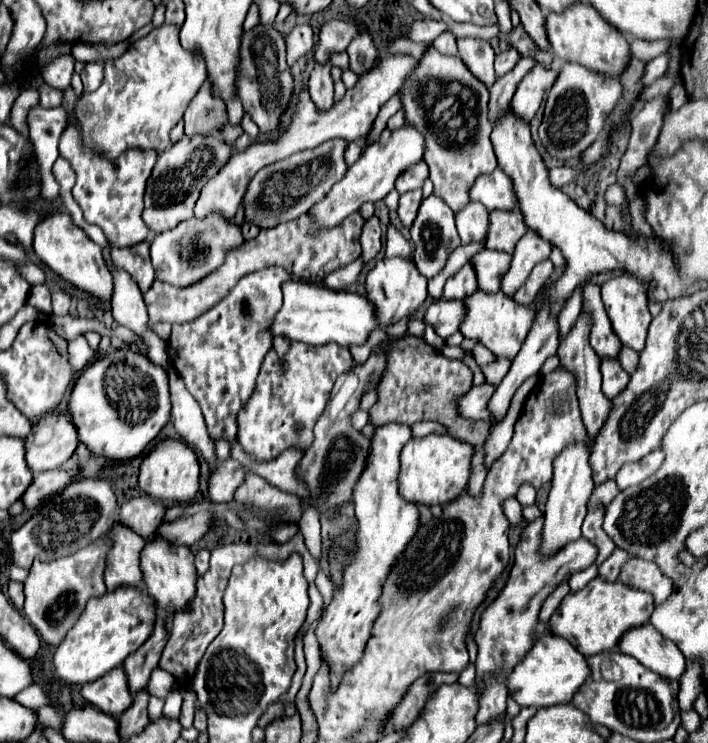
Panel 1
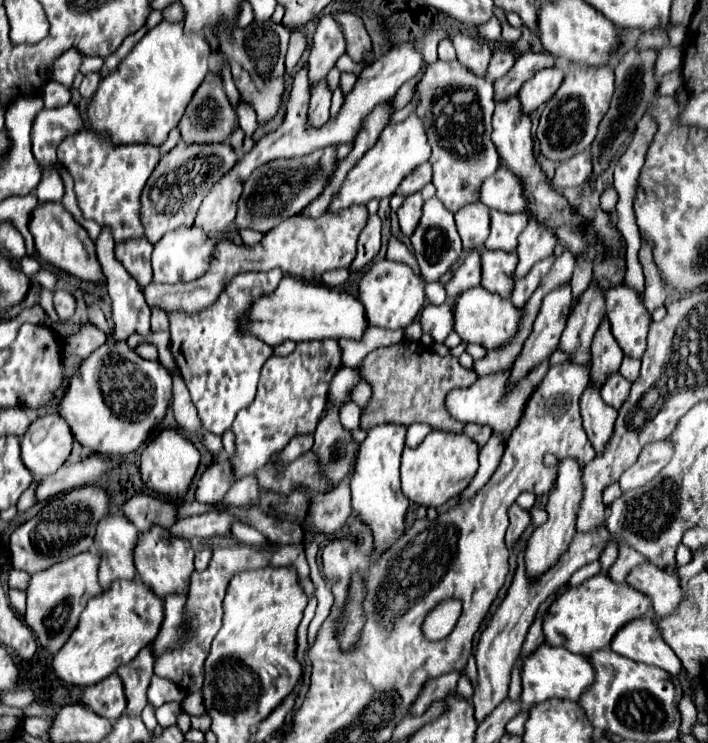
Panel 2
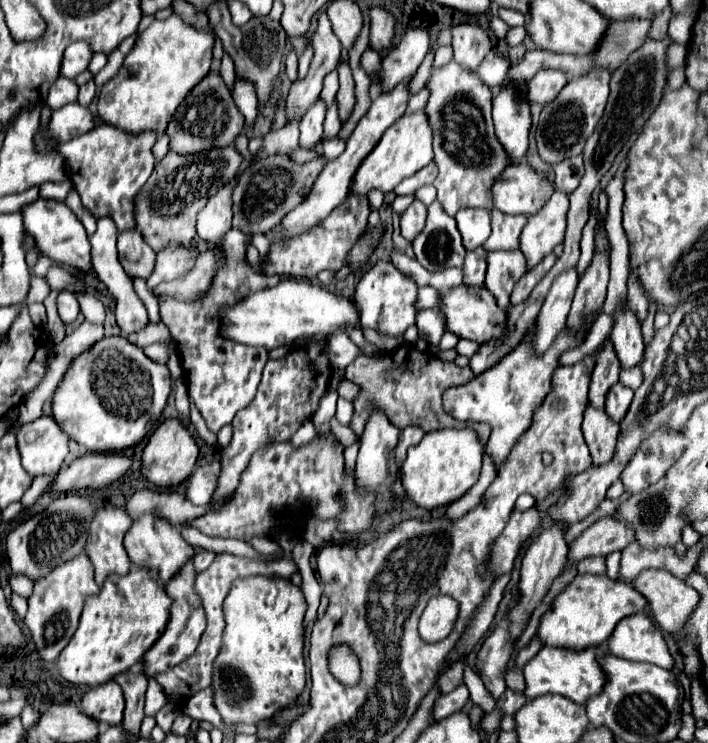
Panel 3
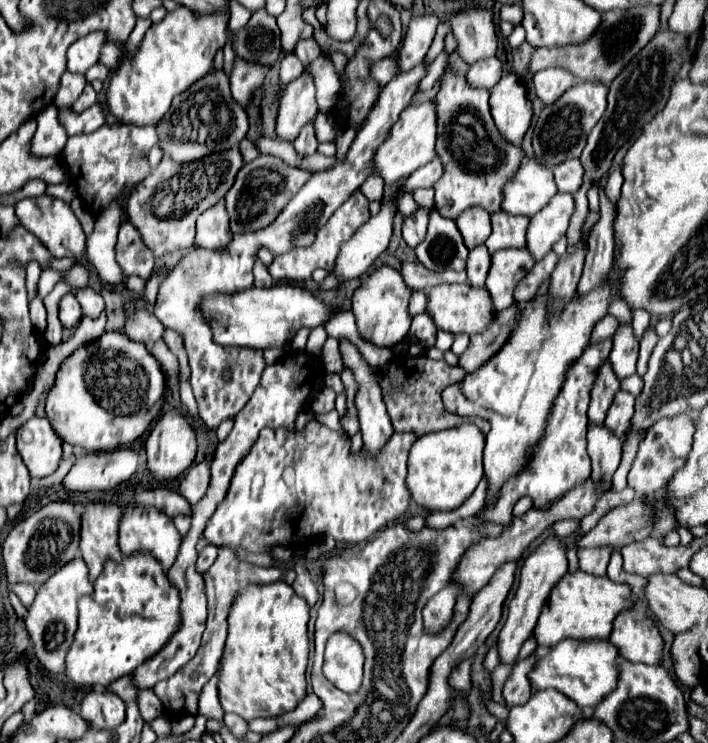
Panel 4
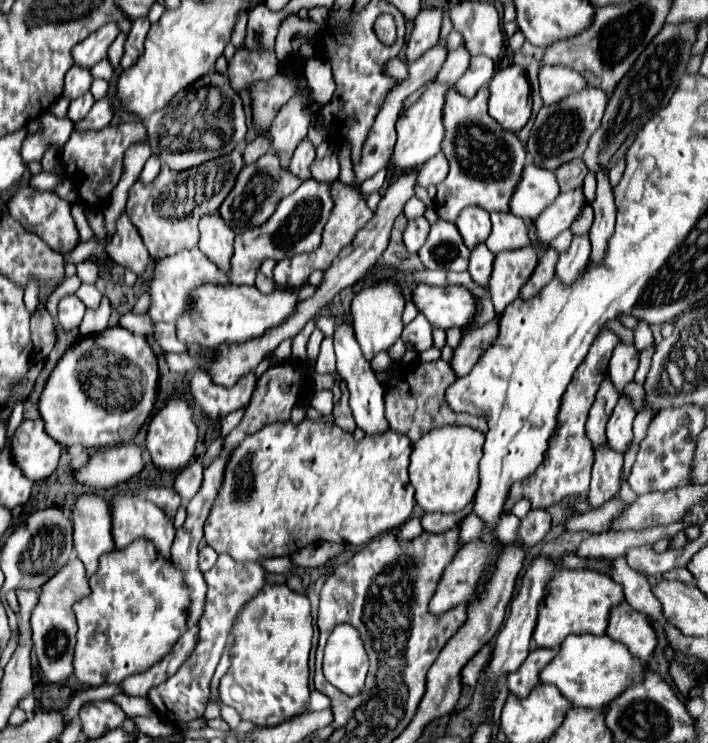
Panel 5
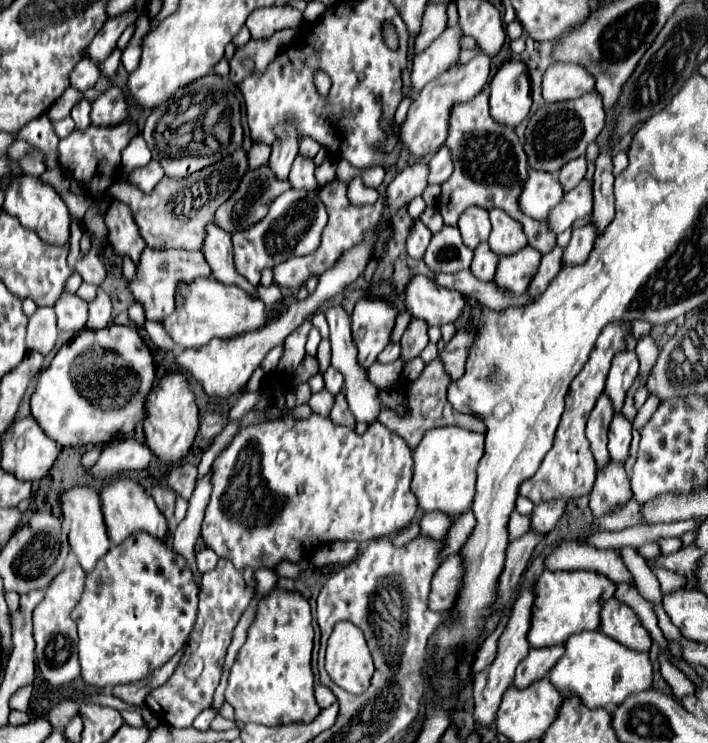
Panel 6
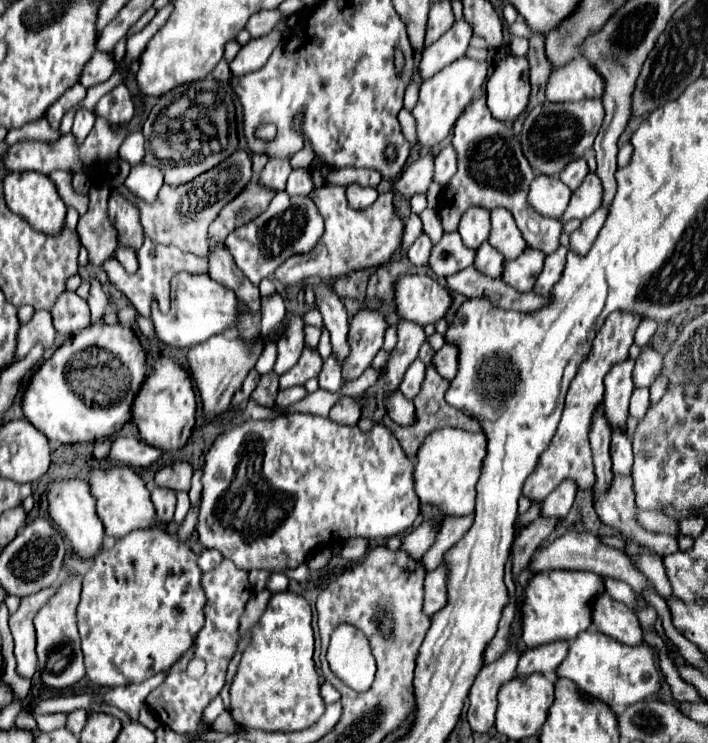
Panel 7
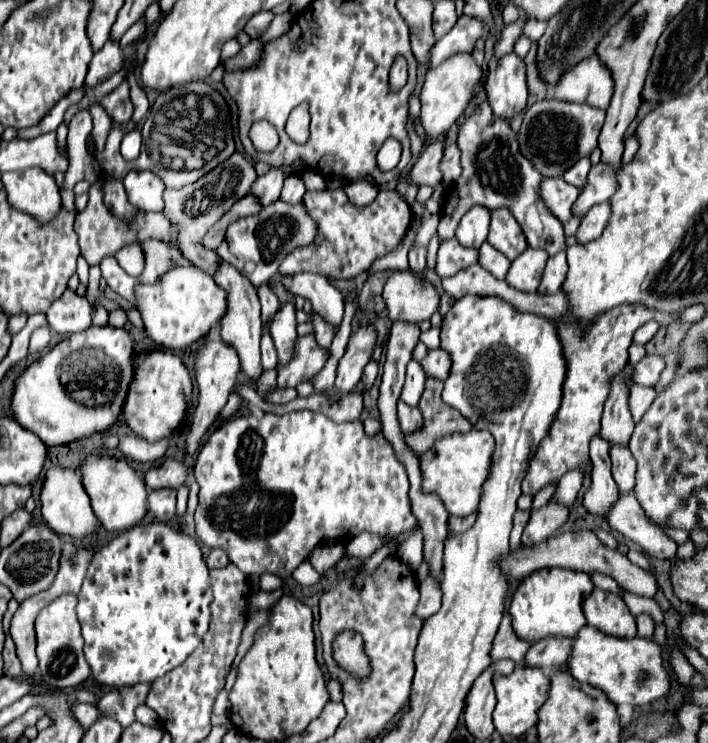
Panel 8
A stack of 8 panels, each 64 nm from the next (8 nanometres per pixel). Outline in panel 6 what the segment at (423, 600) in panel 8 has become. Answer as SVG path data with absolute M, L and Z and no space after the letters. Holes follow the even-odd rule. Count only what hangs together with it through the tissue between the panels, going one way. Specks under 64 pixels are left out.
M452 554L440 564L440 568L436 570L436 576L432 578L428 610L432 612L450 610L456 600L460 578L462 578L462 558L458 554Z

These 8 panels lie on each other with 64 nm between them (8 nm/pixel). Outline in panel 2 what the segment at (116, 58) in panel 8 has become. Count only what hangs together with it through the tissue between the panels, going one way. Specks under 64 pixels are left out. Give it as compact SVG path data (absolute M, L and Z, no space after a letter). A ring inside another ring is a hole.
M56 80L48 82L44 88L44 106L46 108L58 108L72 100L70 88L64 88L64 84L56 84Z

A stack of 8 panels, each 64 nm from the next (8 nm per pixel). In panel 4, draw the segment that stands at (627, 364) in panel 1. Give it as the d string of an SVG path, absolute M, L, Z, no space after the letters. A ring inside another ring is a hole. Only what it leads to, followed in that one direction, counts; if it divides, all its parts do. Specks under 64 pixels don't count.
M638 374L622 380L622 390L624 390L624 392L630 392L634 398L640 394L640 388L642 388L642 378L640 378Z

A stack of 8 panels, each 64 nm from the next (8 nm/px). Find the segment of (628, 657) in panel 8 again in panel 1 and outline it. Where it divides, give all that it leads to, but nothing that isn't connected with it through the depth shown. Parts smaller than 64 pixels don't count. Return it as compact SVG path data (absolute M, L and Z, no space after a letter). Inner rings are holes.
M544 636L540 638L530 652L514 666L512 674L508 676L508 692L520 706L554 706L554 704L568 704L572 696L580 690L580 684L590 676L590 668L586 658L566 640L558 636Z

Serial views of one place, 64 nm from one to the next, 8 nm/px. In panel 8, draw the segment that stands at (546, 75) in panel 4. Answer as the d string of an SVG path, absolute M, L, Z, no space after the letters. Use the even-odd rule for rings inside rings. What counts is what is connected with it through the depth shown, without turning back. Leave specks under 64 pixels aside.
M590 56L588 60L582 60L574 68L570 68L560 82L554 88L554 98L568 100L568 102L586 102L592 104L592 108L608 110L608 100L612 100L612 72L608 72L608 66L602 60L596 60L596 56Z

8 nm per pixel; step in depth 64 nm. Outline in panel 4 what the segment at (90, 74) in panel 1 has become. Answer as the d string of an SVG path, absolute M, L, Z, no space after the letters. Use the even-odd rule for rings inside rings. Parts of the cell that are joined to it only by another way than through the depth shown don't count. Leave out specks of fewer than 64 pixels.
M86 90L86 92L82 92L82 96L70 106L74 112L84 112L86 108L90 108L92 104L96 102L96 94L92 92L92 90Z

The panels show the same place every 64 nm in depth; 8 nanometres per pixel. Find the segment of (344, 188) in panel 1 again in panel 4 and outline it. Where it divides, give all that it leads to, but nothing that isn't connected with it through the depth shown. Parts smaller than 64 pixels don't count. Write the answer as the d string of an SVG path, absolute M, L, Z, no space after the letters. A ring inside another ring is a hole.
M426 100L420 104L410 104L394 124L390 138L378 148L374 162L376 174L384 178L386 184L400 182L408 178L416 168L428 164L436 156L436 140L438 140L438 124L436 124L436 102Z

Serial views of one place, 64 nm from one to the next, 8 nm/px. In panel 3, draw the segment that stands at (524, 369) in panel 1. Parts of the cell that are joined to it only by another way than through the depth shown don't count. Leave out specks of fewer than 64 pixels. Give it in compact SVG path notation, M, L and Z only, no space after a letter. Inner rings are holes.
M572 268L572 272L562 272L556 276L552 282L552 288L546 296L546 302L536 318L536 338L534 338L534 350L538 354L546 352L556 334L564 328L570 306L572 306L572 296L576 292L578 284L578 270Z

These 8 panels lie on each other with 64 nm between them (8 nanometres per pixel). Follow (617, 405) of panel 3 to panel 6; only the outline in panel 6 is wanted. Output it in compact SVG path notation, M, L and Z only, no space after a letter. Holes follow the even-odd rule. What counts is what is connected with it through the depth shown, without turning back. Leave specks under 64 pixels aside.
M614 414L614 420L610 424L610 432L608 432L608 450L610 450L610 458L614 462L624 464L628 460L628 452L630 452L630 422L622 416L622 414Z

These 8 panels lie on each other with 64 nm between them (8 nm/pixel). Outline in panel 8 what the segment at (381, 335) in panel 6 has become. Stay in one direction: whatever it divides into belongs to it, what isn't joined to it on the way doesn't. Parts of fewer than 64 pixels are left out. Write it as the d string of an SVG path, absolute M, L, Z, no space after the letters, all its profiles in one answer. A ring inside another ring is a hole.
M360 328L356 334L350 336L346 352L336 368L336 382L332 388L336 396L350 394L356 388L362 376L362 368L370 362L374 342L376 342L376 332L372 328Z

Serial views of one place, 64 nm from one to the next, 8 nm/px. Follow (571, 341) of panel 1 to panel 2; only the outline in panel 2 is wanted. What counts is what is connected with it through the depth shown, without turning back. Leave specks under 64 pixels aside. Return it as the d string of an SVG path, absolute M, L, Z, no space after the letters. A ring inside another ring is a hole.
M590 282L586 292L574 304L560 338L560 348L572 354L572 362L586 364L592 360L592 336L604 314L604 290L596 282ZM588 386L582 394L580 408L586 436L592 442L592 448L598 456L608 446L608 440L612 440L612 424L616 422L616 410L608 408L600 398L600 392L592 386Z

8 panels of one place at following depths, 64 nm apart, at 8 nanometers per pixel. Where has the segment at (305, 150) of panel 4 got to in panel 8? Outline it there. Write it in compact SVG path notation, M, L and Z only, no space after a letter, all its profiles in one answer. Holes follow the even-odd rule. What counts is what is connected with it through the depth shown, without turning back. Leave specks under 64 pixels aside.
M294 174L294 176L288 176L284 180L284 188L282 188L280 200L284 200L286 204L298 204L298 202L302 202L304 192L306 192L306 188L304 188L302 180Z

